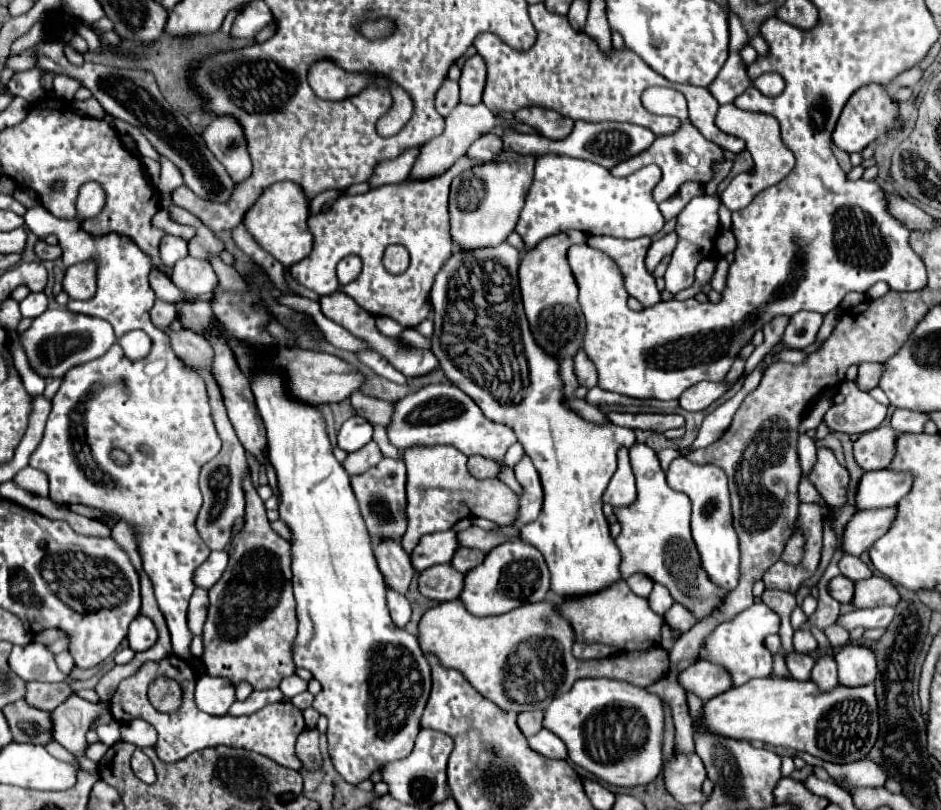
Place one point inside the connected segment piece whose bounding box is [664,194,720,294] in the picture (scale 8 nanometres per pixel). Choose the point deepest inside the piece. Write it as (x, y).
(697, 226)

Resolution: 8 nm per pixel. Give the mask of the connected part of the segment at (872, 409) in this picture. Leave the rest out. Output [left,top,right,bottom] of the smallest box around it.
[824,382,886,434]

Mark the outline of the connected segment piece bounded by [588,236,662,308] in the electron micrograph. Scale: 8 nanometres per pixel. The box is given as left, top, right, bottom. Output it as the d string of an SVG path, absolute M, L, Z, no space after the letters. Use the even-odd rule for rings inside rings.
M590 236L588 244L600 252L608 252L610 258L620 266L626 282L626 290L634 296L644 308L658 304L660 292L654 284L654 276L646 270L644 258L650 246L650 238L636 238L636 240L620 240L612 236Z

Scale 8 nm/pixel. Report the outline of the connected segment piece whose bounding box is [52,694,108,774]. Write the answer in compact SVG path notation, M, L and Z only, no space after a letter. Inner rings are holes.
M72 694L72 698L68 698L52 712L54 740L60 742L68 752L76 754L76 760L82 766L82 770L90 774L96 774L98 768L96 762L86 758L86 748L88 748L86 732L90 730L92 722L98 720L104 712L108 712L106 702L92 704L80 698L78 694Z

